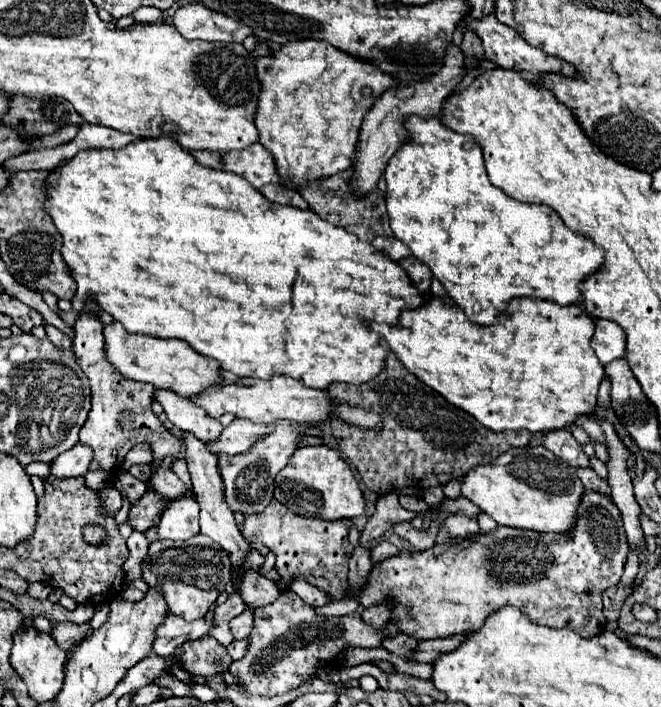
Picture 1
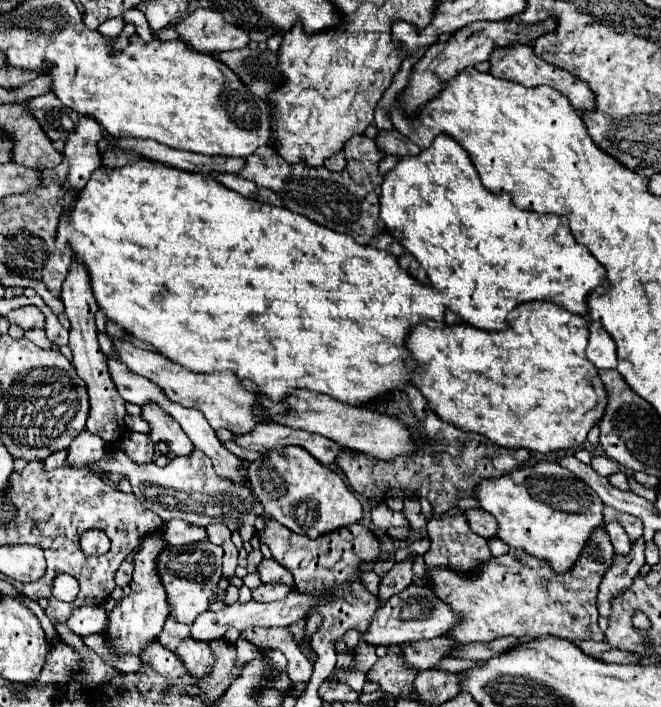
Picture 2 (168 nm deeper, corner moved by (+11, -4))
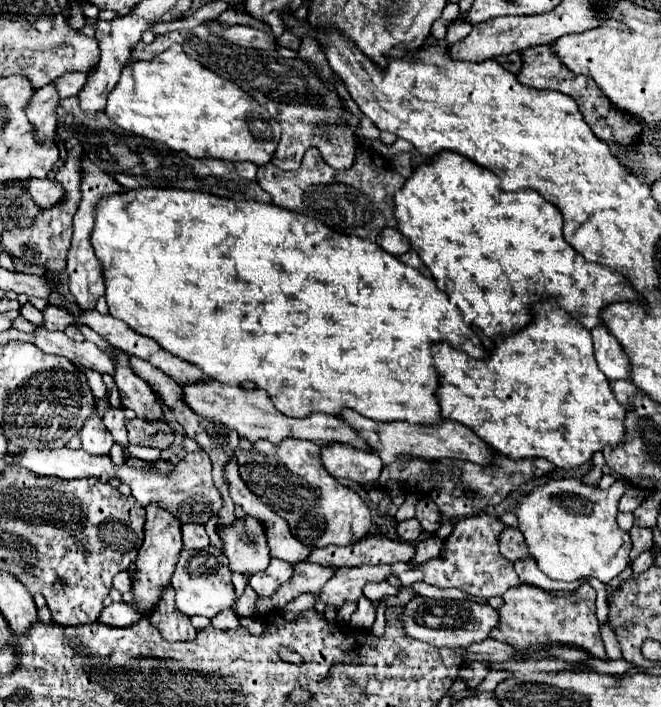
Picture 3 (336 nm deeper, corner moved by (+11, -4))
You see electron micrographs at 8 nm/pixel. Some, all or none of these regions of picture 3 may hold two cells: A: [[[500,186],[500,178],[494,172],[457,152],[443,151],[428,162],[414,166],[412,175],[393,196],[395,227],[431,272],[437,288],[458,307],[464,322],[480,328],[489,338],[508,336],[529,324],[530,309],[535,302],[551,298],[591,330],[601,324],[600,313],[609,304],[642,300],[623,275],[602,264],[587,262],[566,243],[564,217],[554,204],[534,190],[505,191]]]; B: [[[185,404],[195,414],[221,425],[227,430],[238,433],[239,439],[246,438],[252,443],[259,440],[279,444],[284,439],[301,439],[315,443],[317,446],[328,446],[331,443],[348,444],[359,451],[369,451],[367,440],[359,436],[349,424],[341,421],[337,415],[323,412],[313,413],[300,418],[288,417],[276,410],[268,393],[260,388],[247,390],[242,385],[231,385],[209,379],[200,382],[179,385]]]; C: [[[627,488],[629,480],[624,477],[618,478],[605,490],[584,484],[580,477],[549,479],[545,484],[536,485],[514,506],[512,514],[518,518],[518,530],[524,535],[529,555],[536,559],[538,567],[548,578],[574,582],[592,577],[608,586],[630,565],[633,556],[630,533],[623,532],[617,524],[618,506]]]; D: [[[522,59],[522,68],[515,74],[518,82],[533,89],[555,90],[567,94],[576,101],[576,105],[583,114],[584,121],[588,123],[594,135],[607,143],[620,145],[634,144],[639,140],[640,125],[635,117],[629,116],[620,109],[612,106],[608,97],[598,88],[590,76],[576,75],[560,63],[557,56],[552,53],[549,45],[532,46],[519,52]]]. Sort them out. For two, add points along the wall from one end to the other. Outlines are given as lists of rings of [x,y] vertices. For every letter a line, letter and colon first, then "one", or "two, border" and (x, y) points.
A: one
B: one
C: one
D: one

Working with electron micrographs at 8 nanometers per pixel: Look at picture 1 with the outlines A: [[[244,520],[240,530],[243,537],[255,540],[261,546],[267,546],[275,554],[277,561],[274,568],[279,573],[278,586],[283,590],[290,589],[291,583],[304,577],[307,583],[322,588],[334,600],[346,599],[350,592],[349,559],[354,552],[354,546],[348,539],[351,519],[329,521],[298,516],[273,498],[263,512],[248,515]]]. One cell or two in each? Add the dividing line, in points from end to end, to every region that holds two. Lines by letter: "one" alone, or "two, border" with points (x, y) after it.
A: one

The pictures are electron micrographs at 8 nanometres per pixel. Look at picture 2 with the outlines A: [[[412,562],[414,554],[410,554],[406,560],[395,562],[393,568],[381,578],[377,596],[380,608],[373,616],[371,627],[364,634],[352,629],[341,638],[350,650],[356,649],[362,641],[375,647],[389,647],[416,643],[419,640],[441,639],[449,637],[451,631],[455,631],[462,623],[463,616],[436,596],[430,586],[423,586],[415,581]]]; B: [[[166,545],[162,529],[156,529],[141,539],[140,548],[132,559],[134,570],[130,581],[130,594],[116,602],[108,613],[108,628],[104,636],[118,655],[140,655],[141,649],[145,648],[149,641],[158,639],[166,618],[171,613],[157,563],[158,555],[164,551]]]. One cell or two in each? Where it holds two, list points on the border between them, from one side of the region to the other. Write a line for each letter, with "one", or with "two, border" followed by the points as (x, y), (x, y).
A: two, border (414, 581), (397, 593), (380, 605)
B: one

